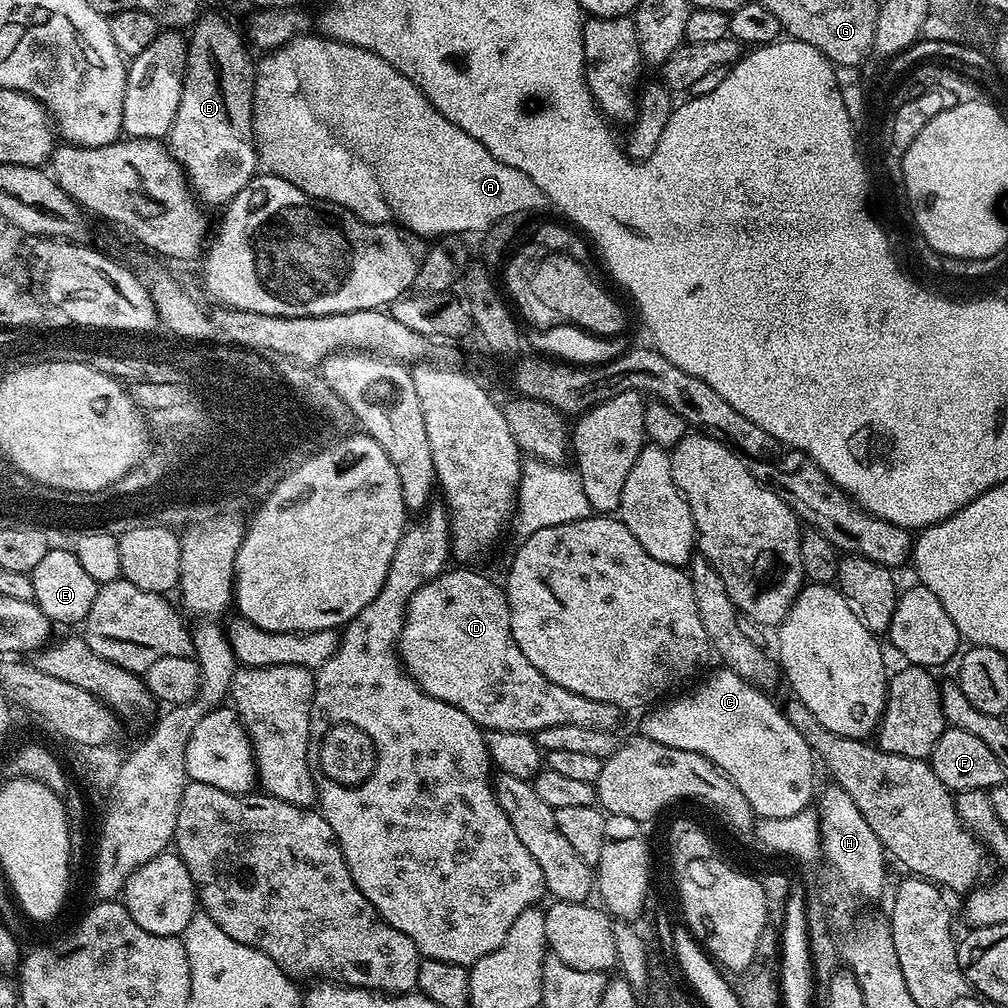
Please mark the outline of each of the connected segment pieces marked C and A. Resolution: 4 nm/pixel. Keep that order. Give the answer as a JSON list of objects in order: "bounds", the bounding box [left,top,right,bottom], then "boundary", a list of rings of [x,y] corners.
[{"bounds":[638,668,816,820],"boundary":[[[718,668],[718,671],[710,675],[692,694],[647,709],[642,714],[645,715],[638,730],[651,741],[674,749],[693,750],[714,762],[731,778],[742,794],[745,794],[757,817],[776,820],[791,818],[807,809],[811,805],[811,798],[813,801],[816,792],[816,758],[809,744],[802,738],[801,732],[795,730],[785,718],[783,709],[778,704],[776,706],[767,696],[769,695],[763,689],[752,685],[740,675],[725,668]]]},{"bounds":[252,34,546,238],"boundary":[[[301,34],[301,35],[298,35],[298,36],[296,36],[296,37],[295,37],[295,38],[293,38],[293,40],[291,40],[291,41],[290,41],[290,42],[286,42],[286,43],[285,43],[285,44],[284,44],[284,45],[282,45],[282,47],[280,47],[280,48],[274,48],[274,49],[271,49],[271,51],[269,51],[269,52],[268,52],[268,53],[267,53],[267,55],[265,55],[265,56],[268,56],[268,57],[266,57],[266,58],[265,58],[265,60],[264,60],[264,61],[262,61],[262,62],[261,62],[261,61],[259,61],[259,63],[257,63],[257,64],[256,64],[256,85],[255,85],[255,86],[254,86],[254,98],[253,98],[253,99],[252,99],[252,130],[253,130],[253,132],[255,132],[255,134],[256,134],[256,158],[257,158],[257,161],[258,161],[258,164],[259,164],[259,167],[260,167],[260,168],[261,168],[261,169],[263,169],[263,171],[264,171],[264,172],[265,172],[265,173],[267,173],[267,175],[269,175],[269,176],[277,176],[277,177],[278,177],[278,178],[286,178],[286,182],[290,182],[290,186],[298,186],[298,190],[302,190],[302,191],[303,191],[303,192],[305,192],[305,193],[306,193],[306,194],[310,194],[310,195],[311,195],[311,196],[313,196],[313,197],[314,197],[314,199],[315,199],[315,200],[329,200],[329,202],[331,202],[331,203],[332,203],[332,204],[337,204],[337,205],[338,205],[338,206],[342,206],[342,207],[343,207],[343,208],[344,208],[344,209],[345,209],[345,210],[346,210],[346,211],[348,211],[348,212],[352,212],[352,213],[353,213],[353,214],[355,214],[355,215],[356,215],[356,217],[358,217],[358,219],[359,219],[359,220],[362,220],[362,221],[364,221],[364,223],[365,223],[365,224],[383,224],[383,223],[385,223],[385,222],[395,222],[395,223],[397,223],[397,224],[399,224],[399,225],[400,225],[400,227],[401,227],[401,228],[403,228],[403,229],[405,229],[405,230],[407,230],[407,231],[409,231],[409,232],[411,232],[411,233],[412,233],[412,235],[414,235],[414,236],[418,236],[418,237],[421,237],[421,238],[429,238],[429,237],[428,237],[428,236],[432,236],[432,237],[431,237],[431,238],[452,238],[452,237],[455,237],[455,236],[456,236],[456,235],[457,235],[457,234],[464,234],[464,233],[460,233],[460,232],[477,232],[477,234],[483,234],[483,233],[485,233],[485,232],[487,232],[487,231],[488,231],[488,228],[489,228],[489,227],[490,227],[490,226],[494,226],[494,222],[498,222],[498,218],[506,218],[506,214],[518,214],[518,213],[519,213],[519,212],[523,212],[523,213],[525,213],[525,214],[531,214],[531,212],[532,212],[532,211],[534,211],[534,210],[535,210],[535,208],[540,208],[540,207],[542,207],[542,206],[543,206],[543,207],[545,207],[545,204],[546,204],[546,201],[545,201],[545,199],[544,199],[544,195],[543,195],[543,194],[542,194],[542,190],[538,190],[538,186],[534,186],[534,182],[530,182],[530,178],[526,178],[526,174],[522,174],[522,170],[514,170],[514,166],[506,166],[506,162],[498,162],[498,158],[494,158],[494,154],[490,154],[490,150],[486,150],[486,146],[482,146],[482,142],[478,142],[478,141],[477,141],[477,140],[475,140],[475,139],[474,139],[474,138],[470,138],[470,134],[466,134],[466,130],[462,130],[462,129],[461,129],[461,128],[459,128],[459,127],[458,127],[458,126],[454,126],[454,122],[450,122],[450,121],[449,121],[449,120],[448,120],[448,119],[447,119],[447,118],[445,118],[445,116],[444,116],[444,115],[443,115],[443,114],[441,114],[441,112],[439,112],[439,110],[438,110],[438,109],[437,109],[437,108],[436,108],[436,107],[435,107],[435,106],[433,106],[433,104],[431,104],[431,103],[430,103],[430,102],[429,102],[429,101],[428,101],[428,97],[427,97],[427,96],[425,96],[425,94],[424,94],[424,92],[423,92],[423,91],[422,91],[422,90],[418,90],[418,86],[414,86],[414,82],[410,82],[410,78],[406,78],[406,77],[405,77],[405,76],[404,76],[404,75],[403,75],[403,74],[401,74],[401,73],[400,73],[400,72],[399,72],[399,71],[398,71],[398,70],[394,70],[394,66],[390,66],[390,62],[386,62],[386,61],[385,61],[385,60],[383,60],[383,59],[382,59],[382,58],[378,58],[378,54],[374,54],[374,53],[373,53],[373,52],[371,52],[371,51],[370,51],[370,50],[366,50],[366,49],[365,49],[365,48],[359,48],[359,47],[358,47],[358,46],[350,46],[350,45],[349,45],[349,44],[343,44],[343,43],[342,43],[342,42],[338,42],[338,41],[337,41],[337,40],[330,40],[330,39],[327,39],[327,38],[325,38],[325,37],[323,37],[323,36],[321,36],[321,35],[319,35],[319,34],[313,34],[313,36],[308,36],[308,35],[309,35],[309,34]]]}]

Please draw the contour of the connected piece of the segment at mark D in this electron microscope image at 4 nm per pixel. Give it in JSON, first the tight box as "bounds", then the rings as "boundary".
{"bounds":[398,566,622,734],"boundary":[[[460,566],[457,572],[446,570],[436,576],[426,586],[422,586],[410,598],[408,609],[404,611],[404,625],[398,641],[398,655],[405,672],[427,696],[450,702],[458,706],[462,714],[474,718],[478,727],[494,730],[514,730],[535,734],[550,726],[583,726],[585,730],[619,729],[622,709],[606,702],[594,702],[594,698],[582,698],[550,682],[530,663],[530,658],[518,650],[514,634],[510,630],[510,610],[508,598],[503,587],[487,580],[480,572],[471,572],[471,567]]]}

